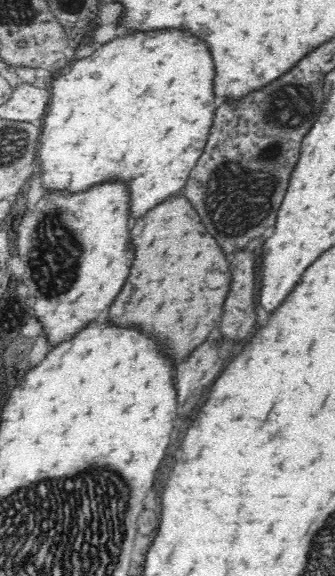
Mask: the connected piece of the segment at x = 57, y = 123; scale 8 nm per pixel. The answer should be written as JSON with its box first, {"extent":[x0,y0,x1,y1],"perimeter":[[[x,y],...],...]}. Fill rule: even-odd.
{"extent":[38,32,214,220],"perimeter":[[[162,32],[156,36],[124,36],[118,40],[111,40],[107,44],[102,45],[100,51],[84,60],[72,61],[71,70],[68,74],[56,76],[52,82],[52,94],[45,109],[44,128],[42,128],[42,136],[40,136],[40,144],[38,144],[38,168],[40,168],[40,186],[44,188],[46,194],[54,196],[54,194],[78,194],[78,192],[86,192],[94,186],[100,184],[108,184],[108,182],[118,182],[126,186],[126,192],[130,196],[130,218],[138,220],[142,216],[146,216],[152,208],[160,206],[162,202],[166,202],[170,196],[174,196],[188,180],[188,174],[192,172],[194,164],[200,158],[200,152],[206,144],[206,136],[214,118],[214,94],[212,94],[212,58],[208,56],[208,48],[198,42],[196,38],[188,38],[184,34],[178,32]]]}

